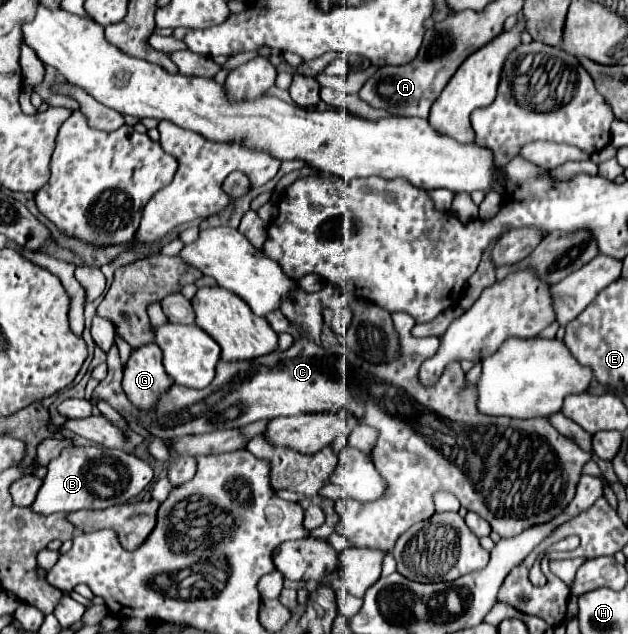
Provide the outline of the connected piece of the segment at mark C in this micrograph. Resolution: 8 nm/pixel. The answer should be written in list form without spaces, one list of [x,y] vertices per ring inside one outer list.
[[[328,284],[324,290],[316,294],[296,290],[296,298],[288,298],[288,302],[284,302],[280,310],[286,316],[286,320],[300,332],[288,350],[278,348],[266,356],[244,360],[244,362],[220,360],[216,366],[216,378],[212,380],[212,386],[206,386],[204,390],[172,386],[156,410],[140,412],[142,426],[150,434],[168,440],[168,438],[186,436],[186,434],[204,434],[212,430],[246,426],[246,424],[252,424],[258,420],[270,420],[276,416],[322,414],[322,412],[336,414],[338,410],[344,410],[344,412],[350,410],[356,416],[358,424],[374,426],[378,430],[378,440],[376,440],[376,446],[370,450],[370,458],[376,470],[384,474],[384,480],[388,482],[388,494],[384,494],[384,498],[376,502],[366,504],[356,502],[356,500],[335,501],[334,509],[340,514],[336,532],[346,536],[356,546],[364,546],[372,550],[376,548],[382,552],[392,552],[396,540],[410,526],[414,526],[416,522],[428,520],[434,514],[434,494],[440,490],[454,494],[466,510],[482,516],[492,526],[492,530],[498,532],[502,538],[512,538],[532,526],[546,524],[558,518],[576,496],[576,486],[582,476],[582,468],[584,468],[584,474],[592,474],[592,476],[602,474],[596,462],[590,460],[590,452],[584,452],[572,440],[562,436],[550,424],[550,416],[514,420],[506,416],[488,416],[488,414],[478,412],[474,390],[472,388],[462,390],[464,372],[460,370],[460,364],[456,362],[448,366],[448,370],[444,370],[444,378],[440,378],[440,382],[432,386],[432,390],[424,390],[424,386],[416,386],[416,366],[420,366],[420,362],[426,356],[432,356],[436,352],[438,338],[412,338],[410,322],[414,320],[404,312],[392,314],[394,328],[398,332],[400,354],[390,362],[372,364],[360,358],[354,350],[344,346],[340,340],[330,348],[320,346],[318,338],[322,336],[322,330],[324,330],[324,320],[320,312],[326,304],[332,304],[334,298],[336,298],[336,286],[332,284]]]

